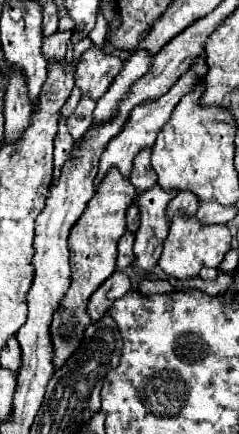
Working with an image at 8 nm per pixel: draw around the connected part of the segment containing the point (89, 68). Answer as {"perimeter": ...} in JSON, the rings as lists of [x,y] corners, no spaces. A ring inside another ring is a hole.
{"perimeter":[[[92,46],[88,48],[74,70],[76,86],[84,92],[90,94],[94,100],[98,100],[108,86],[112,84],[114,76],[122,70],[122,60],[114,54],[106,54],[104,50]]]}

